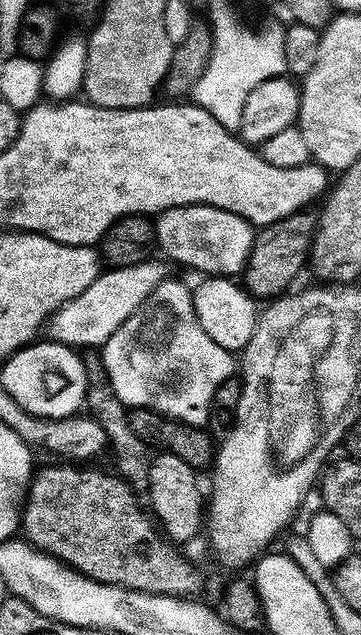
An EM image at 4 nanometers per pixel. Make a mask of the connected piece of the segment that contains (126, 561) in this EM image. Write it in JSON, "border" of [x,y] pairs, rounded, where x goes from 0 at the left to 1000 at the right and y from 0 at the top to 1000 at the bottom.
{"border":[[[122,735],[114,742],[108,737],[78,762],[78,783],[61,800],[61,843],[89,860],[274,918],[357,924],[410,937],[540,939],[554,924],[548,893],[510,879],[507,866],[479,850],[446,841],[377,786],[380,775],[319,745],[219,742],[211,735]]]}

